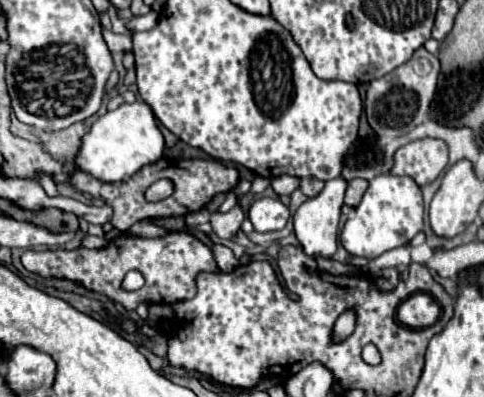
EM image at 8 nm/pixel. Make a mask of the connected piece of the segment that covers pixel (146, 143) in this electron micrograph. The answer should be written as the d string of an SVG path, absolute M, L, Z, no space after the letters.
M147 102L123 104L113 112L97 118L89 134L85 134L75 164L103 182L129 180L141 166L153 164L163 156L165 140L159 130L153 108Z

